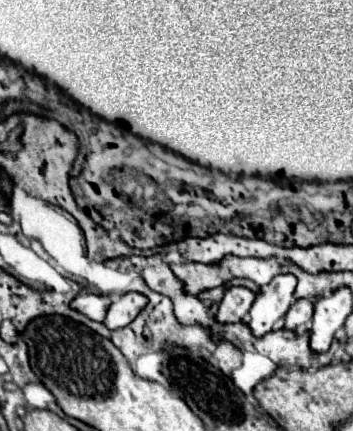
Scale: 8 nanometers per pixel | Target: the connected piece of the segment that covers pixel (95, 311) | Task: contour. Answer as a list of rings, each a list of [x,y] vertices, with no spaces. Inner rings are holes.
[[[82,292],[70,302],[70,308],[88,316],[94,322],[104,322],[110,302],[112,302],[110,296],[102,296],[102,294],[94,294],[94,292]]]

